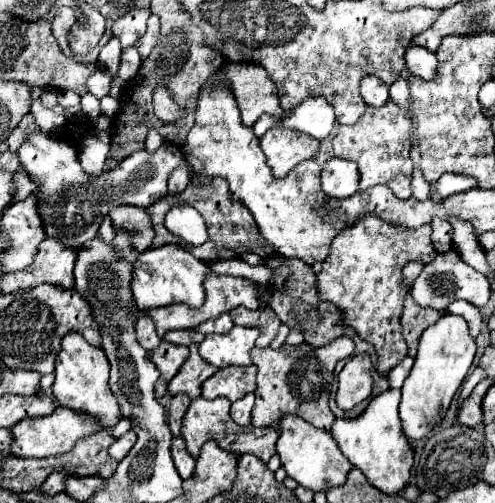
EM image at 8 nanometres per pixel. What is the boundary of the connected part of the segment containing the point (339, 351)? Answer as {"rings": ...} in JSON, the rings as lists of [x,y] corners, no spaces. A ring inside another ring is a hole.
{"rings":[[[342,334],[334,338],[326,346],[290,346],[284,344],[278,350],[272,348],[252,348],[252,362],[258,368],[258,388],[256,388],[256,404],[252,410],[254,426],[274,426],[284,414],[298,414],[308,420],[316,428],[330,430],[334,422],[334,414],[328,408],[330,388],[334,378],[334,366],[338,360],[350,356],[354,352],[354,342],[350,336]],[[290,376],[290,378],[288,378]]]}

